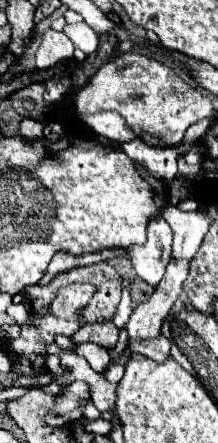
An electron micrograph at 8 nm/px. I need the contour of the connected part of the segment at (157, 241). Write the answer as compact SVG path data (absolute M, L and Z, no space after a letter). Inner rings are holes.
M158 213L148 223L146 243L128 247L128 255L132 257L132 267L146 283L156 287L158 281L162 279L166 261L170 259L170 245L172 245L172 229L164 221L162 213Z

